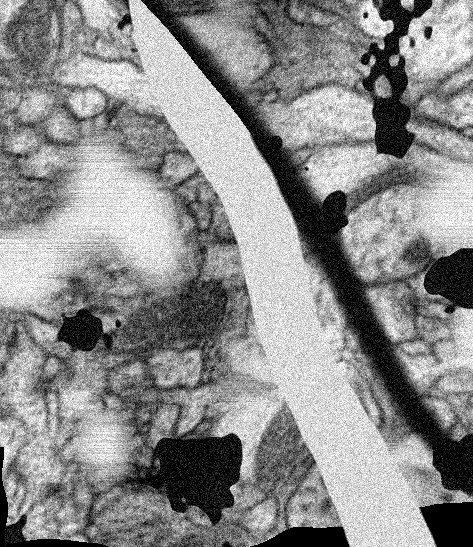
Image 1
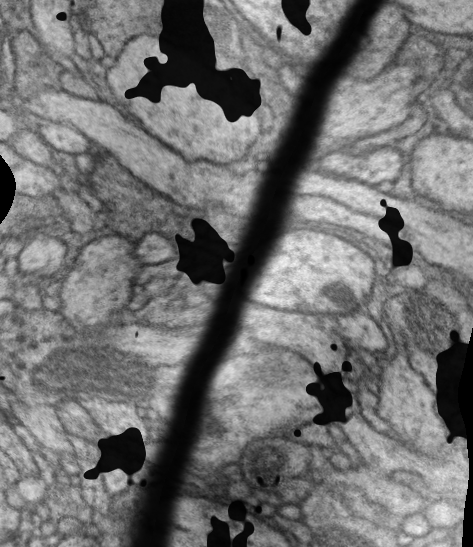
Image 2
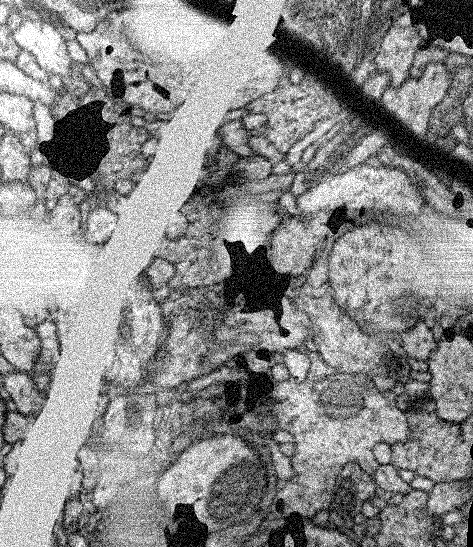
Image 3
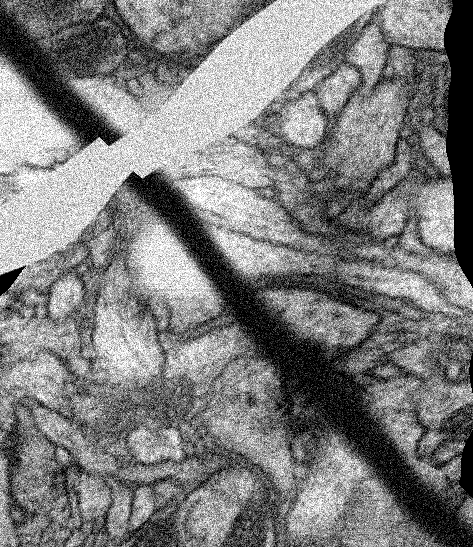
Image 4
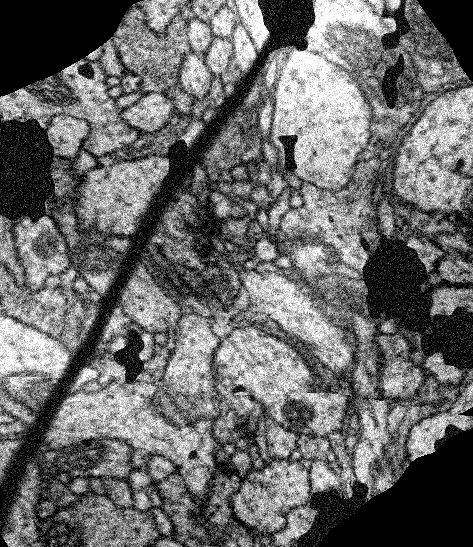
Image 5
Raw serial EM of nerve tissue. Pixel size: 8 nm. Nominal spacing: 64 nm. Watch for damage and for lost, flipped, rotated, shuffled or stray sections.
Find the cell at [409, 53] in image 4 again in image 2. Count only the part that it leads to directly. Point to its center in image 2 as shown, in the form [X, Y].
[420, 53]

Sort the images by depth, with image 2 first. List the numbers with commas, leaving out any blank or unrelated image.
2, 1, 4, 5, 3

